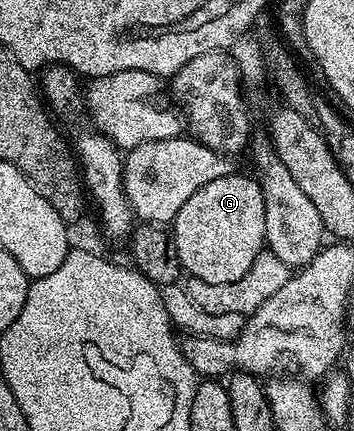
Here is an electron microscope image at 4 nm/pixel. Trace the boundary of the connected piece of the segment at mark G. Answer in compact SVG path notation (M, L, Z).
M248 175L217 177L217 181L201 185L181 205L173 224L173 238L180 268L190 278L209 281L209 285L241 281L249 273L249 265L265 250L265 201L258 178Z

